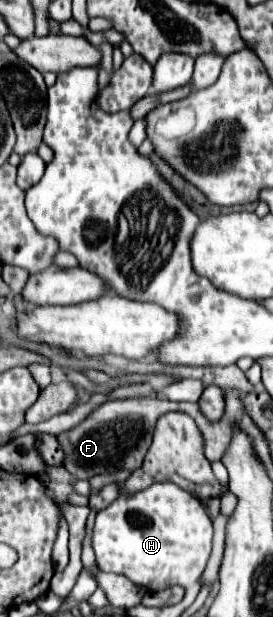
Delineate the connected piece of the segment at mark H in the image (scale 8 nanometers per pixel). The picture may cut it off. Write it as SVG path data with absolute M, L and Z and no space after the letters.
M155 482L135 496L119 496L97 514L92 548L103 572L127 576L145 590L183 586L189 596L199 594L199 576L211 554L213 526L201 502L171 482Z

